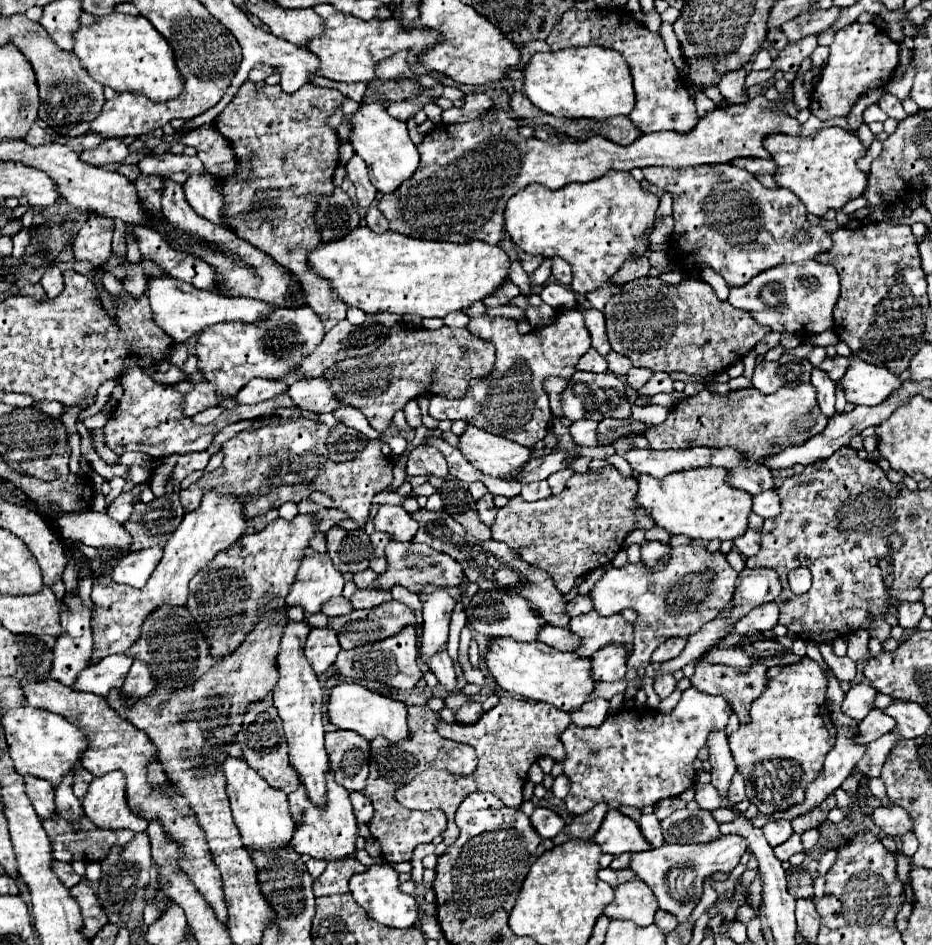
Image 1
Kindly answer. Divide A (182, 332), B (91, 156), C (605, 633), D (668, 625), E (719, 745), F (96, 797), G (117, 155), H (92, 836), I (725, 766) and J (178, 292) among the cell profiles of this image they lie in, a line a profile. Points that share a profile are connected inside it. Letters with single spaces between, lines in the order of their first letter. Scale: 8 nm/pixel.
A J
B G
C
D
E I
F
H

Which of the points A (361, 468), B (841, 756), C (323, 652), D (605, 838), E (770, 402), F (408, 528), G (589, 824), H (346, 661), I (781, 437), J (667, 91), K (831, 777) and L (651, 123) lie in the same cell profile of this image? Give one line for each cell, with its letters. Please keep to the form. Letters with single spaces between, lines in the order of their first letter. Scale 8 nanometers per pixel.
A
B K
C
D
E I
F
G
H
J L

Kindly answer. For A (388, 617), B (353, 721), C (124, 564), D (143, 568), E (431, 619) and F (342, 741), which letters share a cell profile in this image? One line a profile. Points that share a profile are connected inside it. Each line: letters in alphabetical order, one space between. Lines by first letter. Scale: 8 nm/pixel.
A
B
C D
E
F

